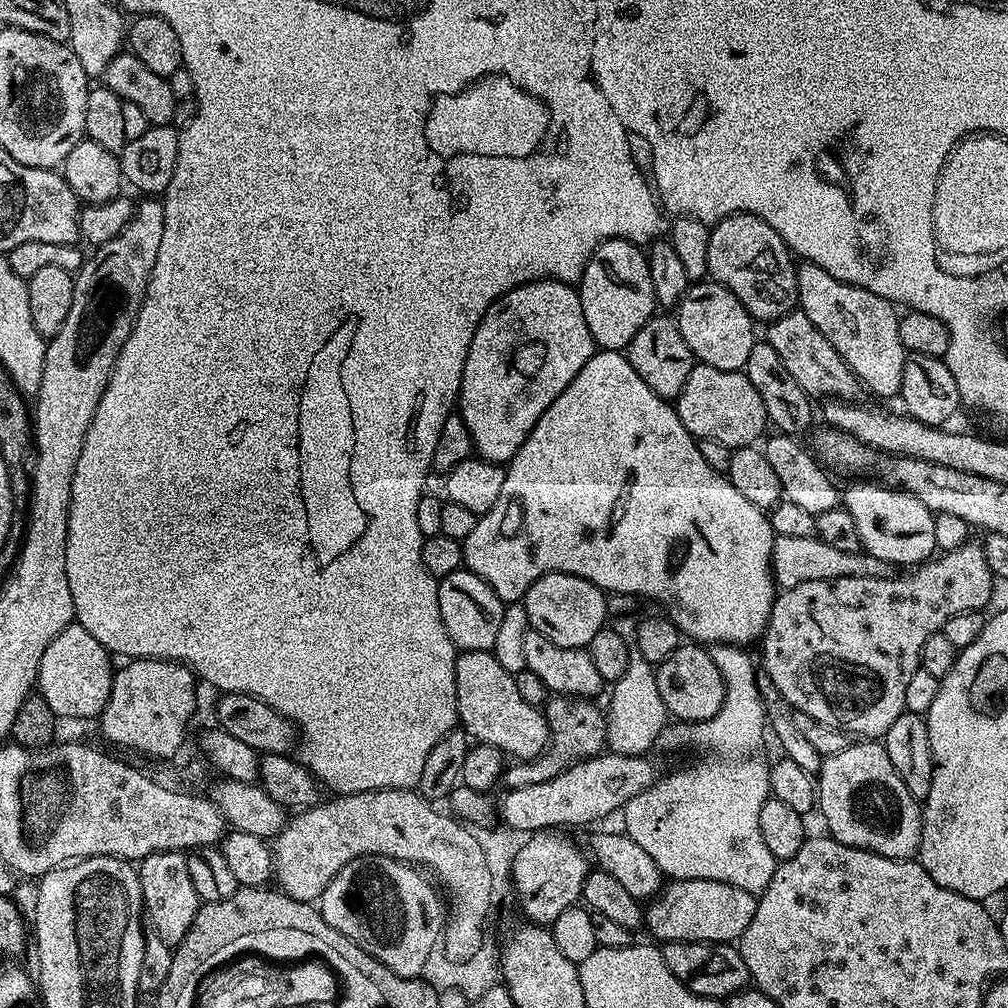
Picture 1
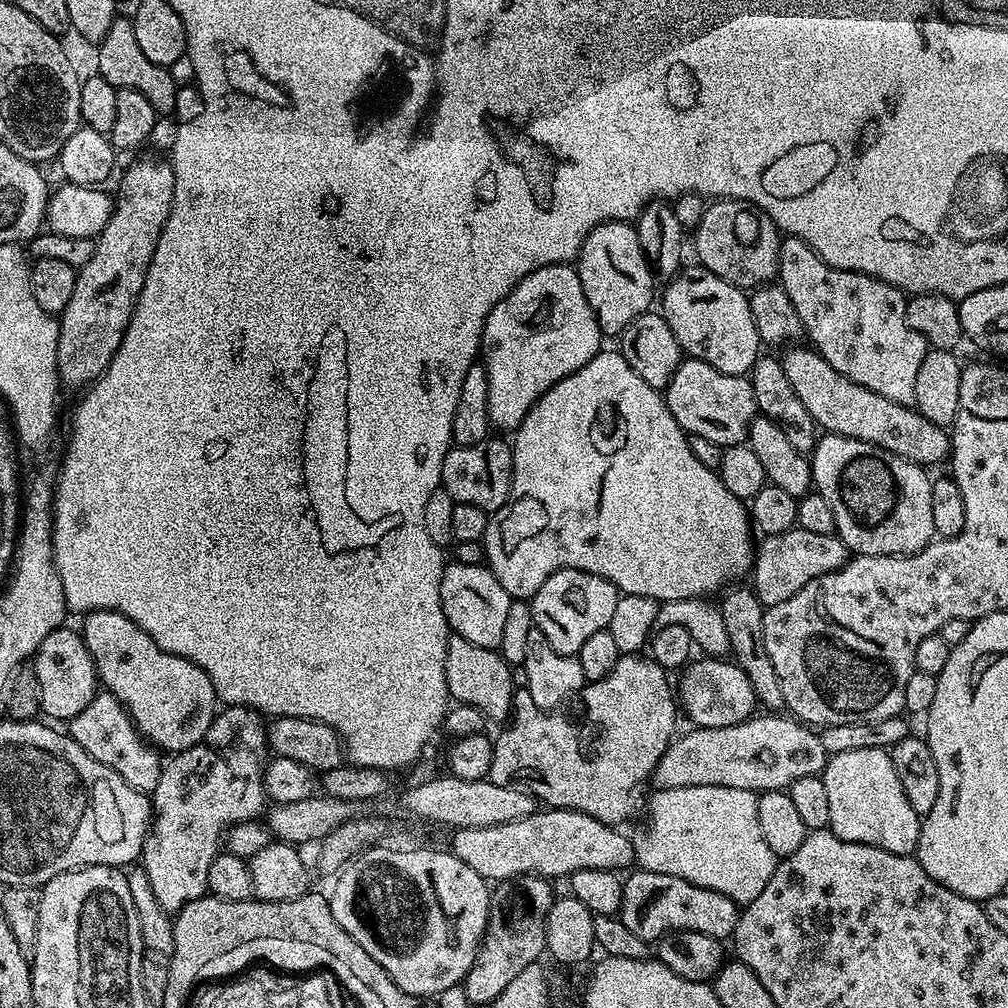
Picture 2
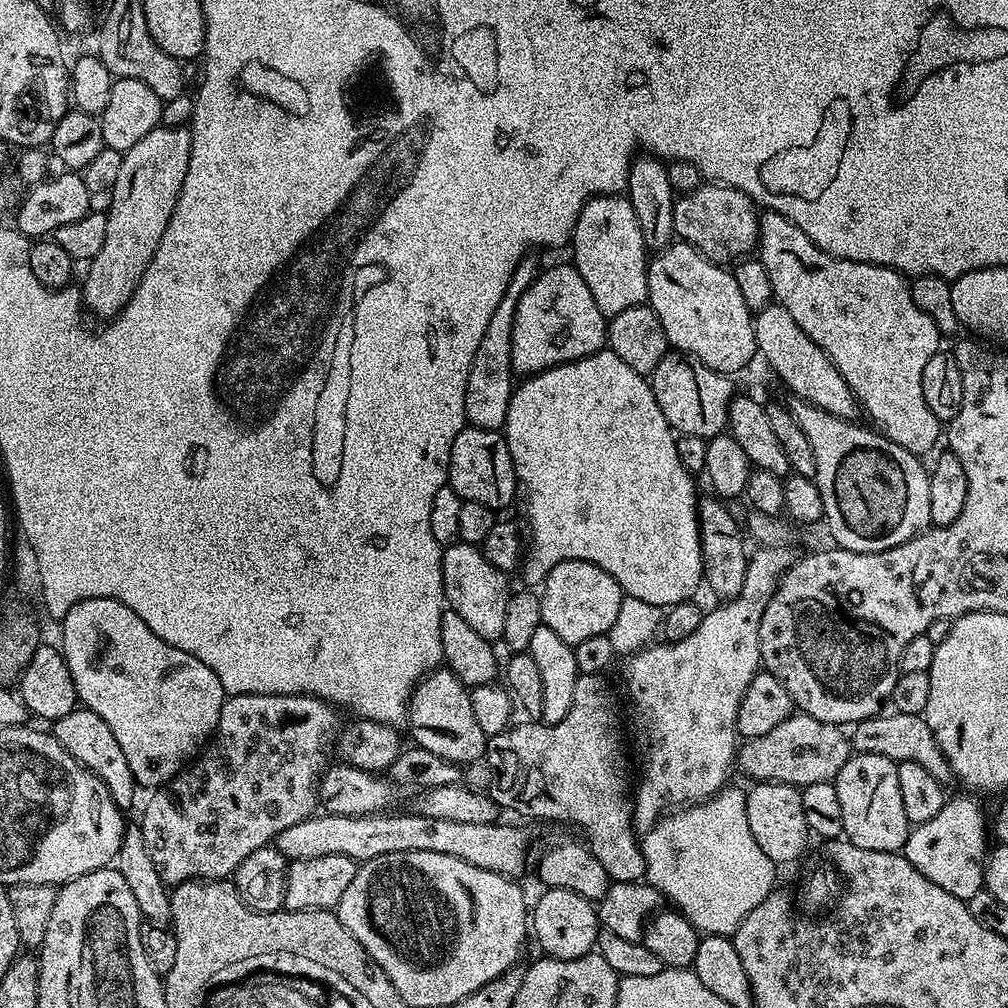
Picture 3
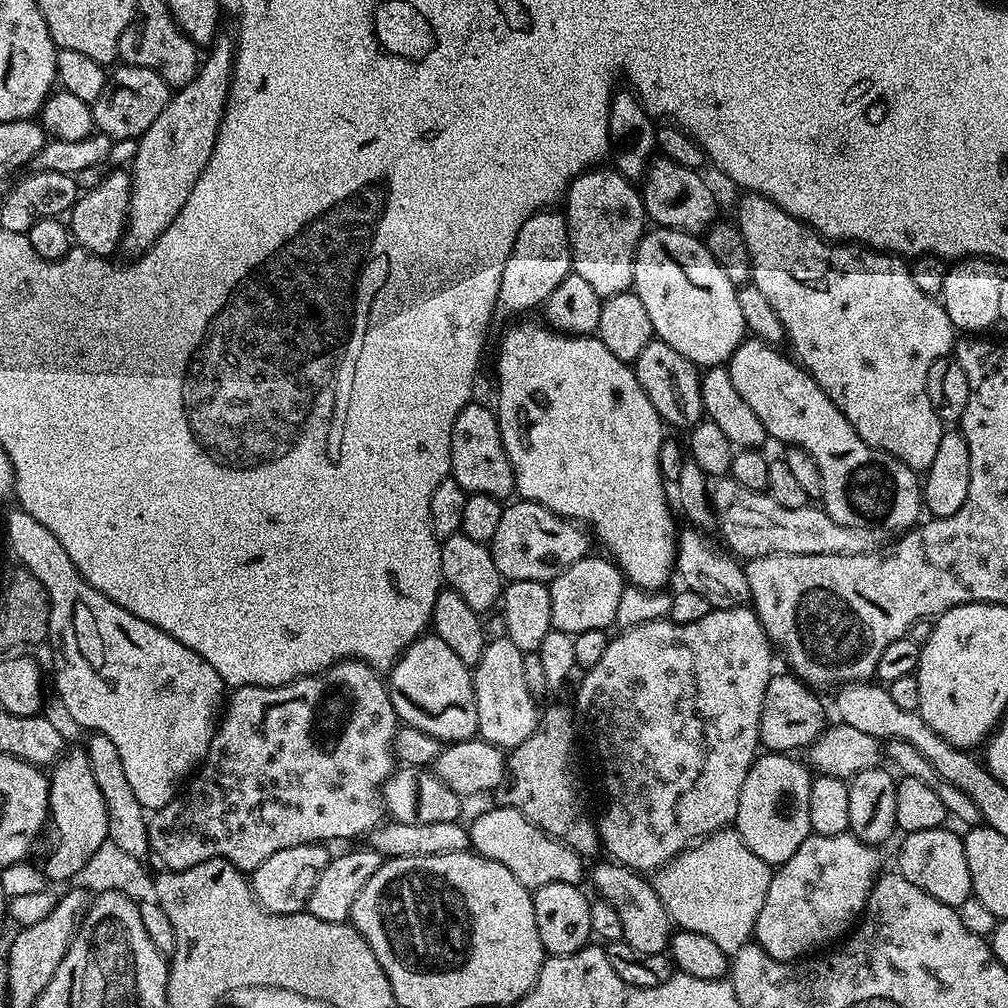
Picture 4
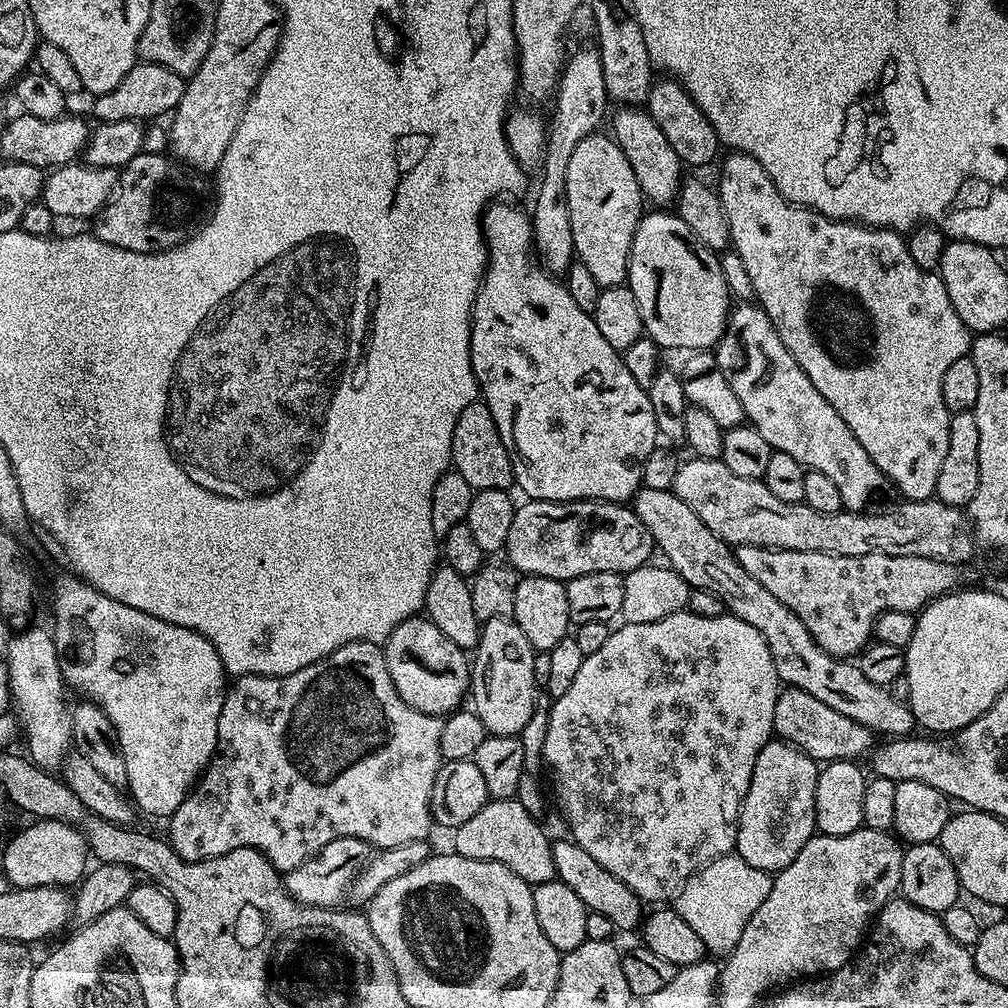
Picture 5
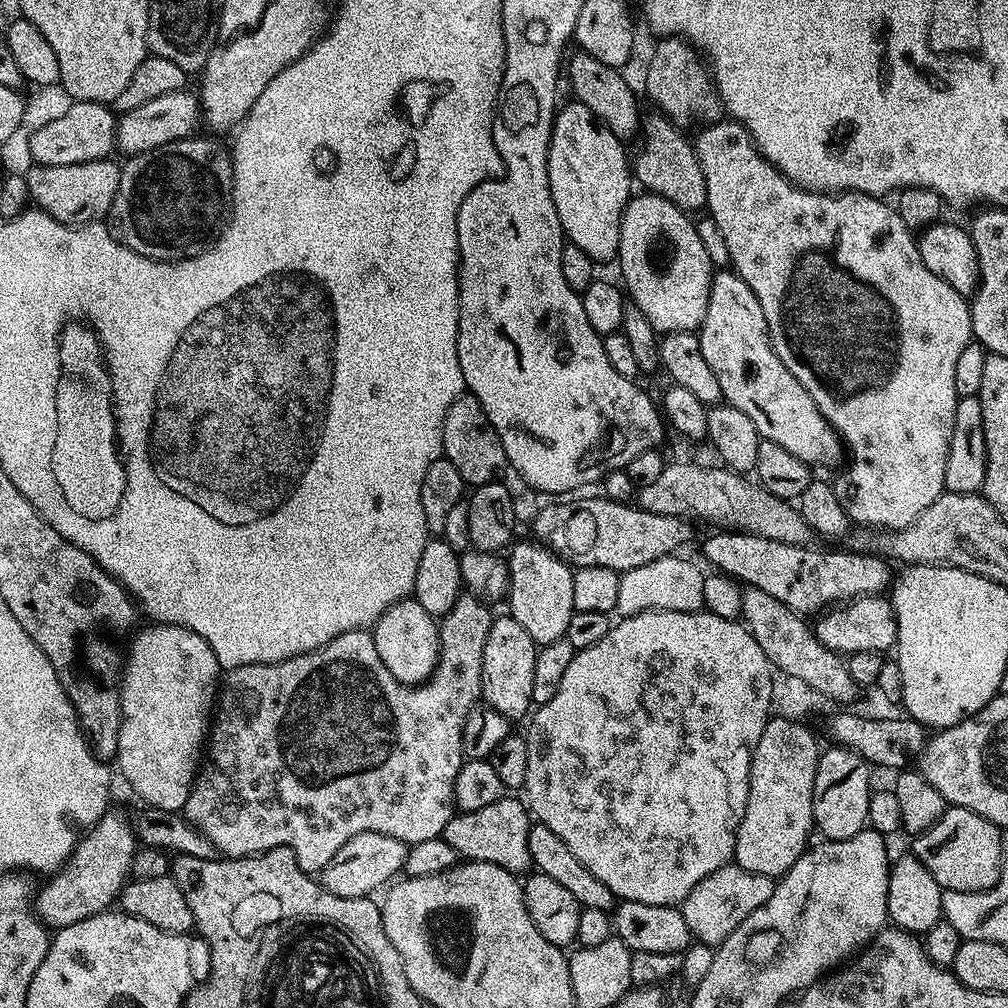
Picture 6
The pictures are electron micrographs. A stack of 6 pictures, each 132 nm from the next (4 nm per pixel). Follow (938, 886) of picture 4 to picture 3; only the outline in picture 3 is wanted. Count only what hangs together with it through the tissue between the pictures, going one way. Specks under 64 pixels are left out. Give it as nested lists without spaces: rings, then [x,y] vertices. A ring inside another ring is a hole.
[[[956,796],[945,799],[942,810],[930,818],[930,822],[915,825],[909,831],[908,841],[902,854],[918,870],[926,874],[934,886],[942,886],[954,898],[967,902],[984,888],[984,865],[990,851],[990,832],[986,827],[986,816],[976,800],[968,796]]]

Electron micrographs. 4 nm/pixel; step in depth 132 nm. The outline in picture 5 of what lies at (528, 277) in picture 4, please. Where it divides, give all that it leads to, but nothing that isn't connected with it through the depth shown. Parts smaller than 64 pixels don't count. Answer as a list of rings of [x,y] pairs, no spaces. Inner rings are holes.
[[[595,47],[578,49],[572,58],[570,56],[567,59],[566,65],[554,90],[556,109],[552,112],[552,120],[550,116],[550,125],[546,130],[546,147],[542,161],[544,173],[541,174],[540,185],[536,188],[536,201],[530,207],[535,255],[539,263],[553,274],[567,273],[574,263],[570,206],[566,198],[566,170],[570,154],[574,154],[574,146],[578,146],[582,138],[593,135],[603,120],[605,123],[606,113],[610,108],[608,91],[602,82],[602,58]]]

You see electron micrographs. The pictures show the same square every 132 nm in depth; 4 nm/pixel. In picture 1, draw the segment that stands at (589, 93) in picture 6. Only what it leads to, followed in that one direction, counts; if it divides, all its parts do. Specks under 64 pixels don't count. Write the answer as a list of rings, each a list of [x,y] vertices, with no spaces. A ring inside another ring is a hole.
[[[736,212],[711,225],[708,276],[733,292],[753,321],[777,320],[799,305],[797,267],[787,242],[774,230],[774,226],[754,214]]]

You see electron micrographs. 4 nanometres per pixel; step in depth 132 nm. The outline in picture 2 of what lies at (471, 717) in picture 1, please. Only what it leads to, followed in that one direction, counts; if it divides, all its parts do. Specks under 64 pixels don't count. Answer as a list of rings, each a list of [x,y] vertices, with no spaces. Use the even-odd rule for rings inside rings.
[[[455,634],[449,635],[446,646],[446,686],[449,697],[456,704],[469,704],[489,720],[509,719],[512,711],[512,672],[507,660],[495,648],[474,646],[474,642],[466,642],[466,638]]]

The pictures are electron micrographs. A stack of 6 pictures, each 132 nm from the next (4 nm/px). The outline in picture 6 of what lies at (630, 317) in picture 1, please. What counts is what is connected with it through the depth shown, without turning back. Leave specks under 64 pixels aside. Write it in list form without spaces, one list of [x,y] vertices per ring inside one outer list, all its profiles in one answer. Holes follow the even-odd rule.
[[[571,102],[559,109],[552,123],[552,141],[548,151],[548,177],[552,187],[554,206],[564,227],[565,237],[577,244],[590,258],[597,262],[615,261],[620,255],[620,223],[624,211],[634,195],[634,172],[630,167],[630,156],[624,153],[625,145],[618,139],[587,106]]]

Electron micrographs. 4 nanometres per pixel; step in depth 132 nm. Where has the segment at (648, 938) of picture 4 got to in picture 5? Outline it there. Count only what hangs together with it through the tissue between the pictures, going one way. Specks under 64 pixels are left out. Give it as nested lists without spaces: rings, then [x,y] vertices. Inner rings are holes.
[[[571,838],[553,839],[552,854],[556,879],[570,886],[570,890],[574,890],[578,898],[582,898],[589,912],[597,912],[603,914],[605,918],[610,918],[610,922],[614,922],[614,926],[621,933],[628,932],[631,928],[641,927],[642,901],[638,898],[638,894],[634,894],[634,890],[630,890],[626,882],[618,882],[618,878],[610,874],[610,870],[602,870],[602,866],[598,866],[598,862],[594,862],[594,858],[590,858],[590,854],[586,854],[586,850],[582,850],[582,846],[578,846],[575,840]]]

